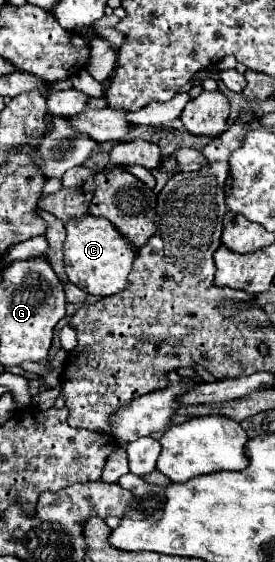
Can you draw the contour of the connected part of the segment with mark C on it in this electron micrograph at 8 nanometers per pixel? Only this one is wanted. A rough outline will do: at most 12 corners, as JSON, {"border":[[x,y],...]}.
{"border":[[71,219],[69,283],[97,297],[125,289],[137,251],[107,219]]}

